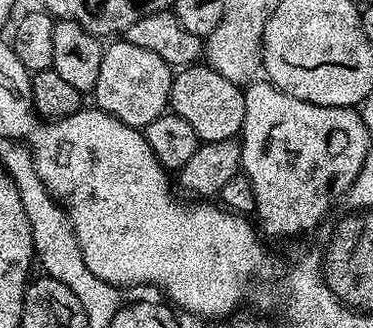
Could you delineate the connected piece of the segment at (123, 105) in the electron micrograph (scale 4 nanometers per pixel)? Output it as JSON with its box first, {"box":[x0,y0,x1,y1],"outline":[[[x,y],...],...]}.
{"box":[95,40,173,126],"outline":[[[125,40],[109,41],[104,48],[102,68],[98,72],[95,105],[127,126],[149,126],[169,109],[173,77],[173,67],[162,60],[157,52]]]}

